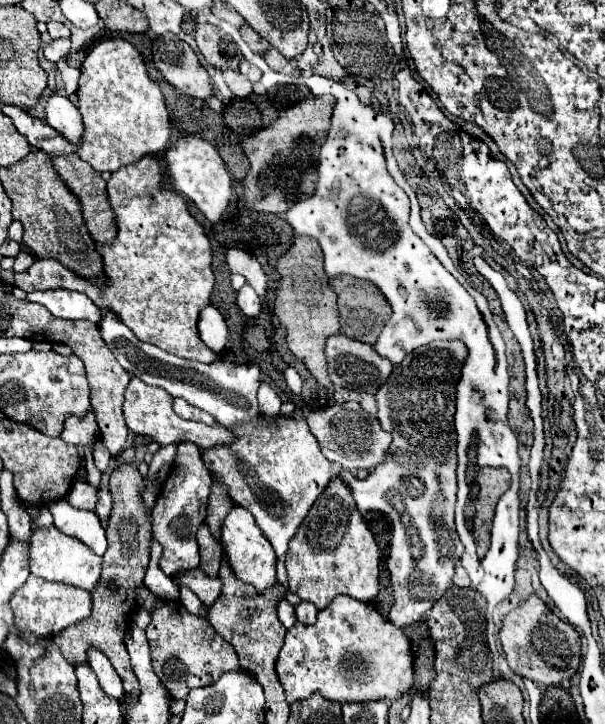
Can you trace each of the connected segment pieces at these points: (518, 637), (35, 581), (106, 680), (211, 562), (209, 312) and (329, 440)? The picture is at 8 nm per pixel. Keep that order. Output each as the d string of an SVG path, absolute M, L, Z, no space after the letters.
M530 596L504 618L500 642L510 668L542 686L558 686L578 672L582 658L580 634L568 622L562 622L538 596Z
M28 576L22 588L18 588L10 600L14 612L14 626L20 632L40 634L42 638L50 638L64 628L86 620L92 612L92 594L82 588L72 588L68 584L56 584L48 580L40 580L38 576Z
M88 648L88 662L90 662L92 670L96 672L96 676L98 676L98 680L100 680L100 688L102 688L108 696L112 696L112 698L118 700L118 698L124 694L124 688L122 688L120 676L118 676L116 670L112 668L110 660L108 660L102 652L98 652L96 648Z
M202 524L198 528L198 546L200 546L200 568L208 576L216 578L218 568L220 568L220 560L222 560L222 546L212 538L206 524Z
M206 306L198 316L198 334L200 340L220 354L228 342L228 326L224 322L224 316L216 306Z
M358 402L332 404L323 410L311 411L308 414L308 426L318 440L322 454L330 462L336 462L344 470L352 470L352 472L360 468L372 470L374 466L382 464L392 442L392 434L382 430L376 416L366 414Z

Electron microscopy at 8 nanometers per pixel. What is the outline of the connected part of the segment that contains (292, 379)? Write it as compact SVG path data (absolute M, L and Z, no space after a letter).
M290 366L290 368L286 368L286 372L284 372L284 378L286 378L286 384L290 386L290 390L292 390L295 395L300 395L303 381L301 376L298 376L298 372L296 372L292 366Z

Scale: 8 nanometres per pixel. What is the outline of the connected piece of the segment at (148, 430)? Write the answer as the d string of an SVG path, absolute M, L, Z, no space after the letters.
M132 378L128 388L126 388L126 400L124 400L124 418L126 418L126 426L128 430L132 430L134 434L142 434L142 436L150 436L160 444L172 444L172 442L194 442L198 444L200 450L208 450L212 446L224 446L224 444L232 444L234 442L234 432L214 424L214 426L206 426L200 422L190 422L180 418L174 410L172 410L172 396L168 396L168 392L164 392L162 388L156 386L148 386L142 380Z

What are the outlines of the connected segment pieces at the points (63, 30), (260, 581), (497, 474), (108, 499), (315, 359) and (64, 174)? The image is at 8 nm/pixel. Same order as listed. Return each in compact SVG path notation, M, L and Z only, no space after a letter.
M48 22L48 34L50 38L70 38L70 28L66 24L60 24L60 22Z
M232 508L230 514L224 520L222 526L222 542L226 558L230 560L230 566L234 574L252 584L256 590L266 590L276 582L276 554L270 542L264 538L260 528L254 524L254 516L246 508Z
M482 468L478 472L480 494L476 502L476 516L474 516L474 540L478 544L478 556L482 558L488 552L488 540L492 532L492 512L496 508L496 500L508 490L510 472L506 468Z
M100 490L100 500L98 500L98 506L94 510L98 514L98 518L102 520L102 524L108 520L108 516L112 514L112 496L108 490Z
M296 236L292 248L278 260L276 270L282 274L282 282L276 292L274 312L280 318L280 324L286 328L288 348L298 360L306 364L318 384L334 392L334 384L328 378L324 342L328 336L340 332L340 314L336 306L336 294L328 286L328 274L324 272L324 256L320 244L314 238Z
M76 154L54 156L52 162L54 162L54 168L60 172L60 178L66 182L66 186L80 198L84 220L86 220L86 226L88 226L92 238L96 242L112 242L116 238L116 220L112 216L112 206L108 204L106 180L94 168L90 168L88 162L80 160L80 156L76 156Z

